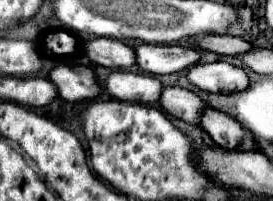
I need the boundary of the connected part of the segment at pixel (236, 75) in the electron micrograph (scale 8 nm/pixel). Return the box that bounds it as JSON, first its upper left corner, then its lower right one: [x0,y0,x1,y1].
[187,62,249,92]

